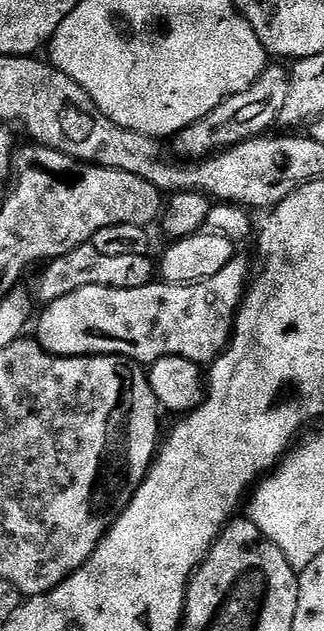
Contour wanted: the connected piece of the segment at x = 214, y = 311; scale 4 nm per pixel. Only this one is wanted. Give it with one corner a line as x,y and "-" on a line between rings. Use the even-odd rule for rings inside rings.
235,256
216,276
187,286
173,286
171,282
155,280
149,286
131,290
99,286
80,288
68,296
60,296
55,302
45,303
43,310
46,311
36,318
36,341
48,353
59,354
62,358
116,354
119,358
129,358
131,362
149,364
164,356
180,356
184,360
209,364
230,345
234,318
238,315
238,308
242,305
251,278
249,260

